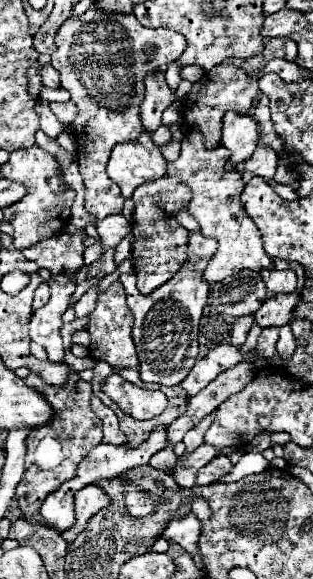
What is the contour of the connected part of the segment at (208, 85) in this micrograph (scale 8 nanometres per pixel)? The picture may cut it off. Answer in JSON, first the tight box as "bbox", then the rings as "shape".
{"bbox":[183,37,297,149],"shape":[[[275,37],[269,39],[265,43],[265,49],[249,59],[229,59],[223,61],[221,65],[217,65],[217,69],[211,69],[209,73],[205,73],[203,79],[199,79],[191,93],[187,95],[187,99],[183,101],[183,119],[187,123],[187,127],[191,129],[199,129],[205,139],[209,149],[213,149],[213,145],[219,145],[219,135],[221,135],[221,119],[225,111],[237,111],[241,115],[247,115],[247,111],[253,105],[253,99],[257,97],[259,89],[257,89],[257,81],[251,79],[251,75],[255,73],[255,69],[261,69],[267,61],[275,59],[275,57],[283,57],[289,61],[295,61],[297,57],[297,43],[287,39],[287,37]]]}

